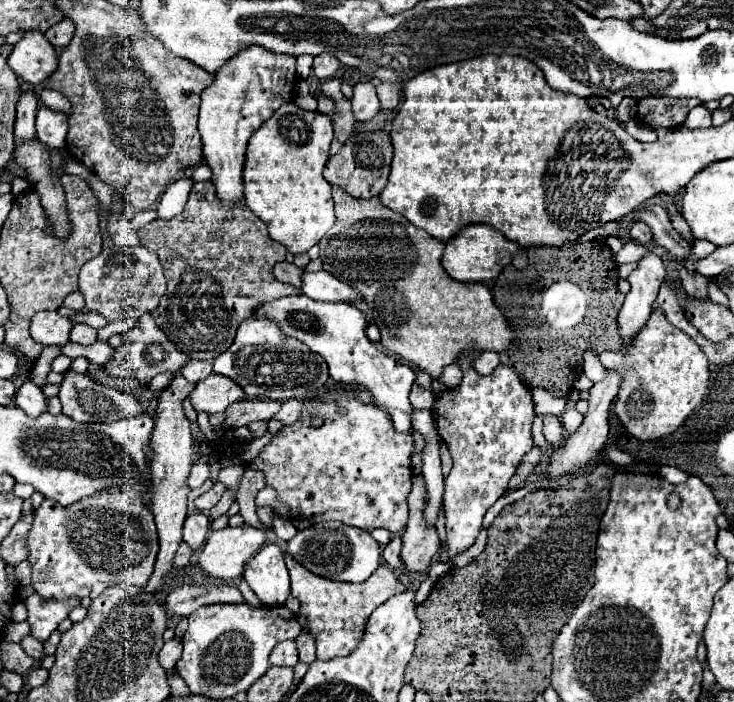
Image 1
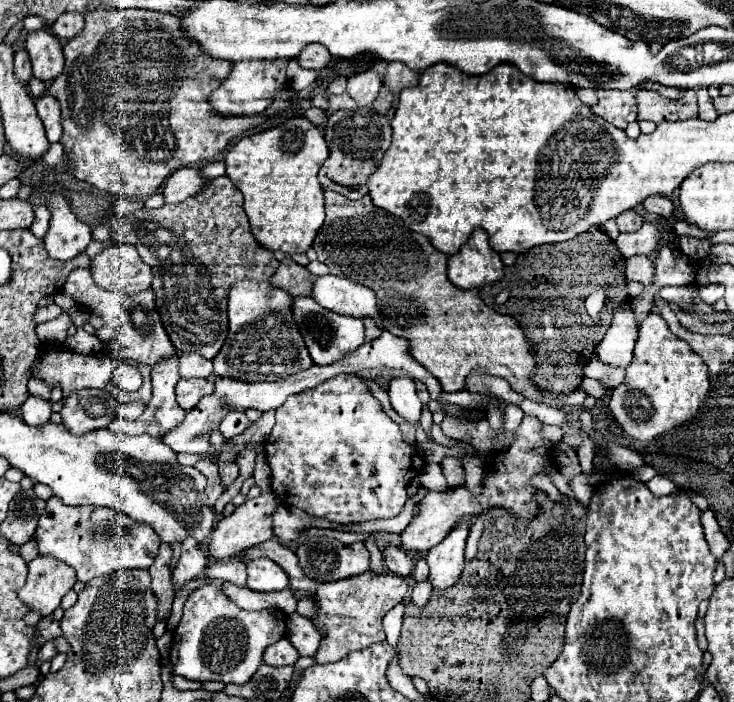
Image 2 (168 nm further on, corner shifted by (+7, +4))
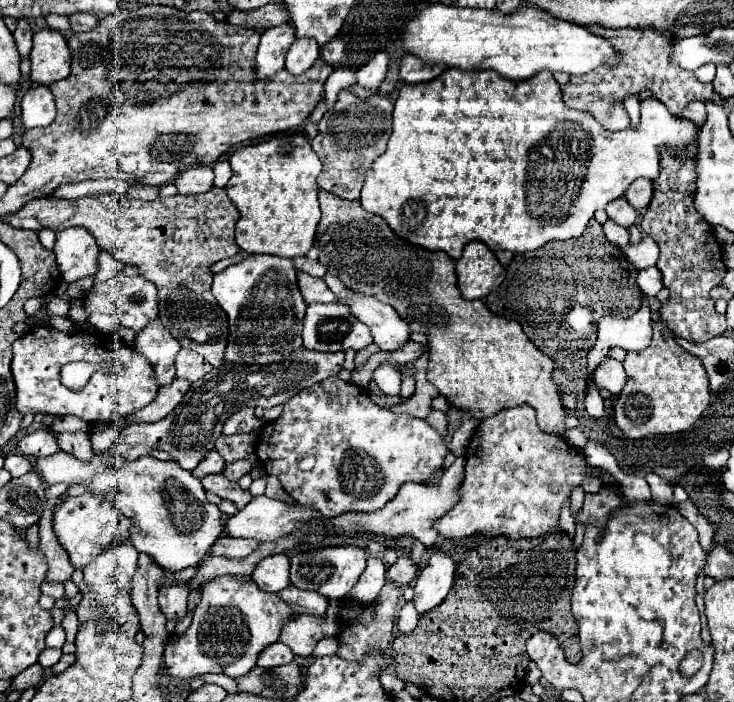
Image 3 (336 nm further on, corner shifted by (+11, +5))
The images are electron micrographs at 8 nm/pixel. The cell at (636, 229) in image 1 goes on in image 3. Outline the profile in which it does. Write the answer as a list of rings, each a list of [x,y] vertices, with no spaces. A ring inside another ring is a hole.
[[[624,197],[614,199],[612,203],[608,203],[606,213],[608,213],[608,217],[610,217],[612,221],[616,221],[618,225],[622,225],[622,227],[626,227],[626,229],[636,223],[636,215],[638,215]]]

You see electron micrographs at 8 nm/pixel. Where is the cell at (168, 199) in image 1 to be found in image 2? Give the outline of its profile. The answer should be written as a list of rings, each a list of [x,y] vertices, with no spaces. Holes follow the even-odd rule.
[[[180,168],[176,170],[164,186],[164,204],[178,204],[182,200],[186,200],[188,196],[196,194],[208,180],[204,180],[200,176],[200,172],[196,168]]]

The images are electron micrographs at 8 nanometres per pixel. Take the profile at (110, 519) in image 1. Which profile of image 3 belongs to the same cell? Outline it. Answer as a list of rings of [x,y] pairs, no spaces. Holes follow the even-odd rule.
[[[84,493],[80,497],[68,499],[54,511],[54,531],[70,555],[70,561],[76,569],[84,569],[96,555],[106,551],[118,537],[130,539],[128,519],[116,511],[116,503],[112,499],[104,499],[104,495]]]

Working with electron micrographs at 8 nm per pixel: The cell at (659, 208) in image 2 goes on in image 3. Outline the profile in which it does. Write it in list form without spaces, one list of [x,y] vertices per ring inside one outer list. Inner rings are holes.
[[[636,179],[632,183],[632,187],[628,187],[624,197],[628,199],[628,203],[634,209],[646,209],[652,199],[652,181],[650,179]]]

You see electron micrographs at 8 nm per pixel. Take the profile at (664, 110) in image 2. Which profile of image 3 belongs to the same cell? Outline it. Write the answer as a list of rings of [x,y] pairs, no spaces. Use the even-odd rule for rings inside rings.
[[[694,101],[694,103],[684,111],[684,117],[688,117],[692,123],[700,123],[700,127],[702,127],[702,123],[704,123],[704,115],[708,115],[708,113],[706,113],[706,107],[704,107],[702,101]]]

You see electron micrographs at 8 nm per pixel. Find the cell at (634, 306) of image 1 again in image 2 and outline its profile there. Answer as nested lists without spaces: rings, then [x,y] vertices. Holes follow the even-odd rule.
[[[628,298],[620,308],[614,310],[612,324],[602,342],[596,346],[598,358],[612,368],[628,368],[628,364],[632,362],[632,350],[636,338],[638,338],[638,326],[632,300]]]

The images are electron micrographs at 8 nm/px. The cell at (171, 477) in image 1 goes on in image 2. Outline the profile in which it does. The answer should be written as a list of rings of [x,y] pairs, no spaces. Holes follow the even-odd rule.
[[[168,358],[168,360],[162,360],[160,364],[156,364],[156,366],[152,368],[152,398],[150,398],[144,414],[142,414],[138,420],[134,420],[134,422],[130,422],[130,420],[126,420],[126,418],[118,418],[118,420],[114,420],[108,428],[116,430],[116,432],[122,432],[122,434],[140,434],[140,432],[146,432],[146,434],[150,434],[152,438],[162,440],[172,428],[176,428],[176,424],[180,424],[180,422],[184,420],[184,414],[186,414],[186,412],[176,404],[174,386],[176,386],[178,380],[180,380],[180,376],[178,376],[178,358]]]

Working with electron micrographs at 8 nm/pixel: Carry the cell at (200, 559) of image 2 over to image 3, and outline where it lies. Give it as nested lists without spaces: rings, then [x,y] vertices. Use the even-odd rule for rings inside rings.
[[[174,583],[168,587],[162,587],[158,593],[158,603],[160,611],[168,619],[182,619],[186,615],[186,597],[188,597],[188,587],[186,583]]]

